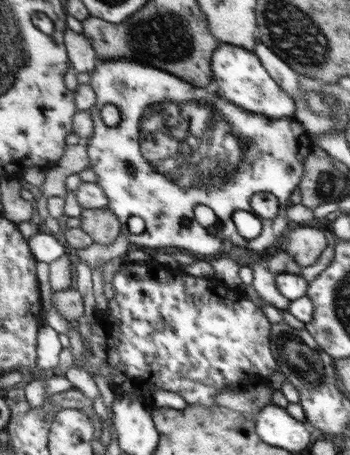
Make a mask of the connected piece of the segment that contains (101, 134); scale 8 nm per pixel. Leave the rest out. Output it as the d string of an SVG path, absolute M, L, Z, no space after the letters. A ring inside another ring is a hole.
M113 58L112 60L96 60L89 85L95 93L95 102L89 109L91 113L92 133L85 146L89 157L89 169L95 173L95 183L106 196L107 208L117 216L123 227L123 234L129 242L149 248L185 248L189 252L209 255L221 254L222 240L227 238L231 230L231 213L235 210L253 213L249 201L255 193L269 193L277 199L277 213L274 218L260 218L261 231L253 239L239 240L227 238L233 246L249 249L255 254L264 253L266 248L276 246L284 233L290 227L285 215L288 196L296 190L303 173L303 159L312 145L305 128L292 116L281 118L267 118L260 113L241 110L227 102L225 98L215 94L212 87L194 87L192 83L169 74L168 71L157 70L157 67L147 64L133 64L129 58ZM104 104L113 104L119 112L119 123L106 126L99 110ZM149 104L158 104L160 111L153 112L141 122L141 150L145 150L145 158L139 152L139 120L141 112ZM117 160L131 160L135 171L127 172L125 166L117 166ZM197 205L210 208L217 221L220 221L220 231L207 230L195 222L193 209ZM133 216L141 218L145 229L141 234L128 232L127 219Z

